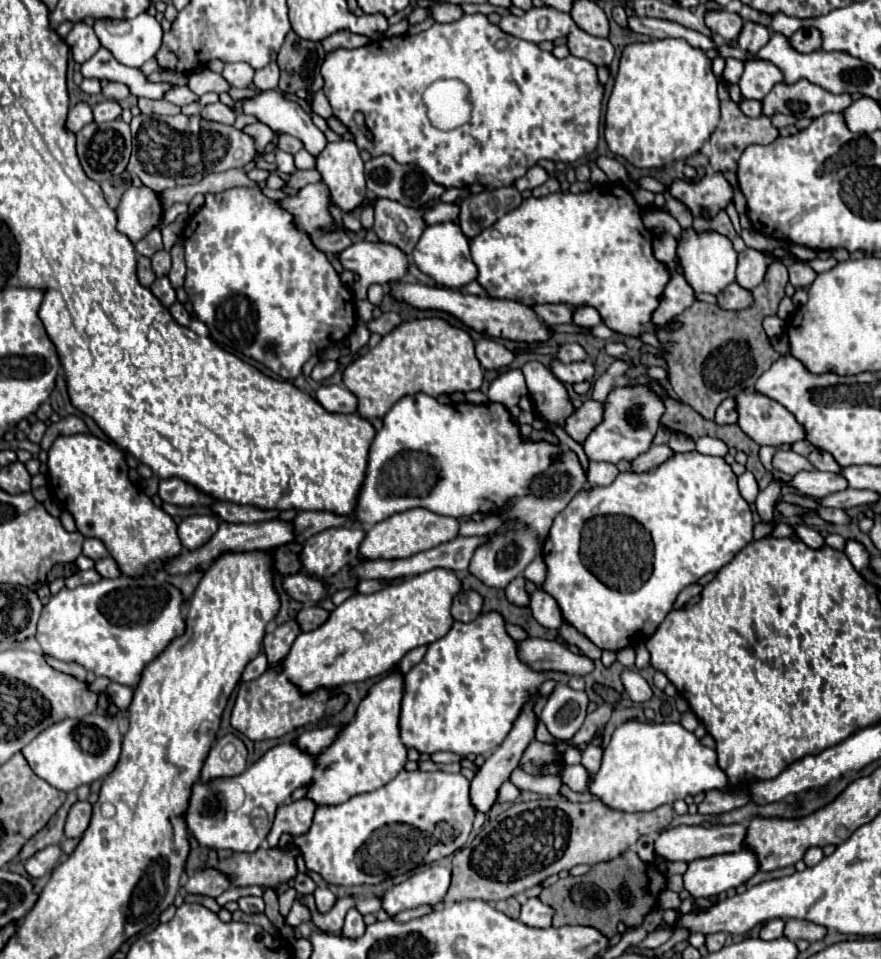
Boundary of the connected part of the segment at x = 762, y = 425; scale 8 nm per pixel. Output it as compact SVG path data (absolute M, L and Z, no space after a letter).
M750 389L736 395L740 429L758 445L782 445L804 439L796 417L774 399Z

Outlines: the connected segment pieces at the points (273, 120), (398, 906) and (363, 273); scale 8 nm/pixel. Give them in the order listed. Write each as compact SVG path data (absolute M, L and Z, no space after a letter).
M264 91L254 99L244 101L242 111L256 115L258 121L266 123L274 133L298 137L314 157L318 157L318 153L328 145L326 135L312 123L310 115L298 103L284 99L280 91Z
M432 865L426 871L416 873L404 883L386 891L382 907L388 915L396 915L404 909L436 905L444 899L448 887L450 887L450 869L442 865Z
M354 241L348 249L340 253L340 261L344 269L350 269L358 275L360 299L366 299L366 291L372 283L398 283L408 275L408 255L402 253L396 245L384 241Z

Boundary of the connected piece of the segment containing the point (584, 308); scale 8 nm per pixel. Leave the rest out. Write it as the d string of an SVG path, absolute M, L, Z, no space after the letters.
M580 305L578 309L574 309L574 323L576 325L584 325L584 327L596 327L600 319L600 313L590 307L590 305Z

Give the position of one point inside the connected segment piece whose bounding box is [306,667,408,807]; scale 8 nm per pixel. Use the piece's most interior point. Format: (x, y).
(367, 754)

